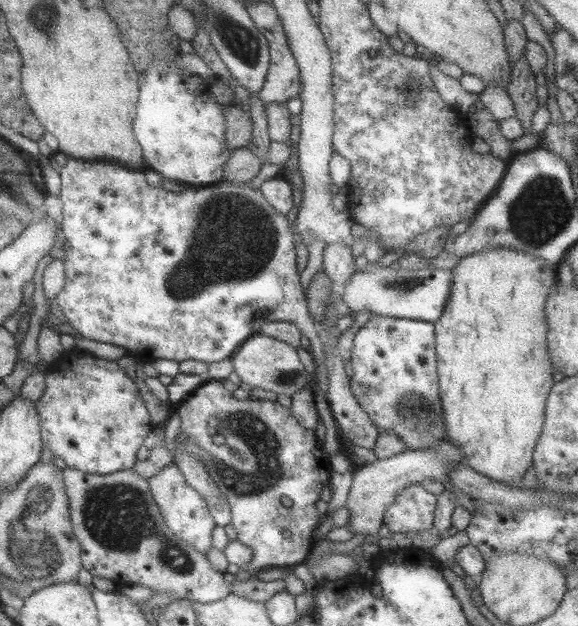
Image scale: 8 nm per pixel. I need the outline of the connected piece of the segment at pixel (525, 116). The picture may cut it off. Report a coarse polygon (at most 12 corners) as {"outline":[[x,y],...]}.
{"outline":[[523,53],[510,72],[506,92],[525,135],[534,111],[536,85]]}

